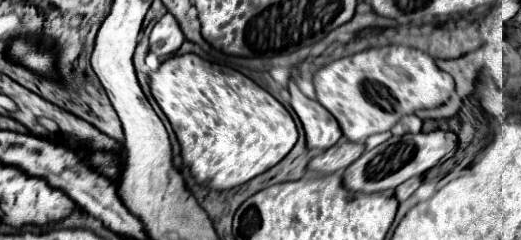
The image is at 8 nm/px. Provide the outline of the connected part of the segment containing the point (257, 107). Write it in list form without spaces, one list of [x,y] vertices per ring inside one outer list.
[[[194,53],[176,55],[166,59],[156,73],[150,75],[150,89],[166,117],[170,119],[174,133],[182,147],[182,159],[190,167],[194,179],[210,189],[224,191],[244,185],[252,177],[268,171],[280,163],[296,145],[298,131],[292,115],[278,103],[266,89],[256,85],[246,75],[234,71],[234,77],[226,77],[220,65],[210,63]]]

